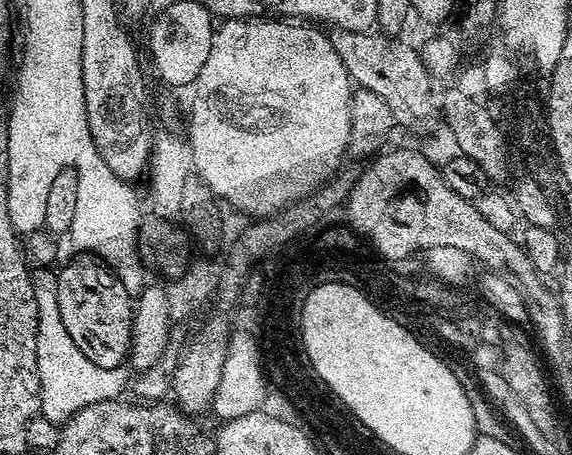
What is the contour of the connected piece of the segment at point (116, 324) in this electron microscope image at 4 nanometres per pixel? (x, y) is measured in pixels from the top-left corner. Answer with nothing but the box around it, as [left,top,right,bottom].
[56,257,128,368]

